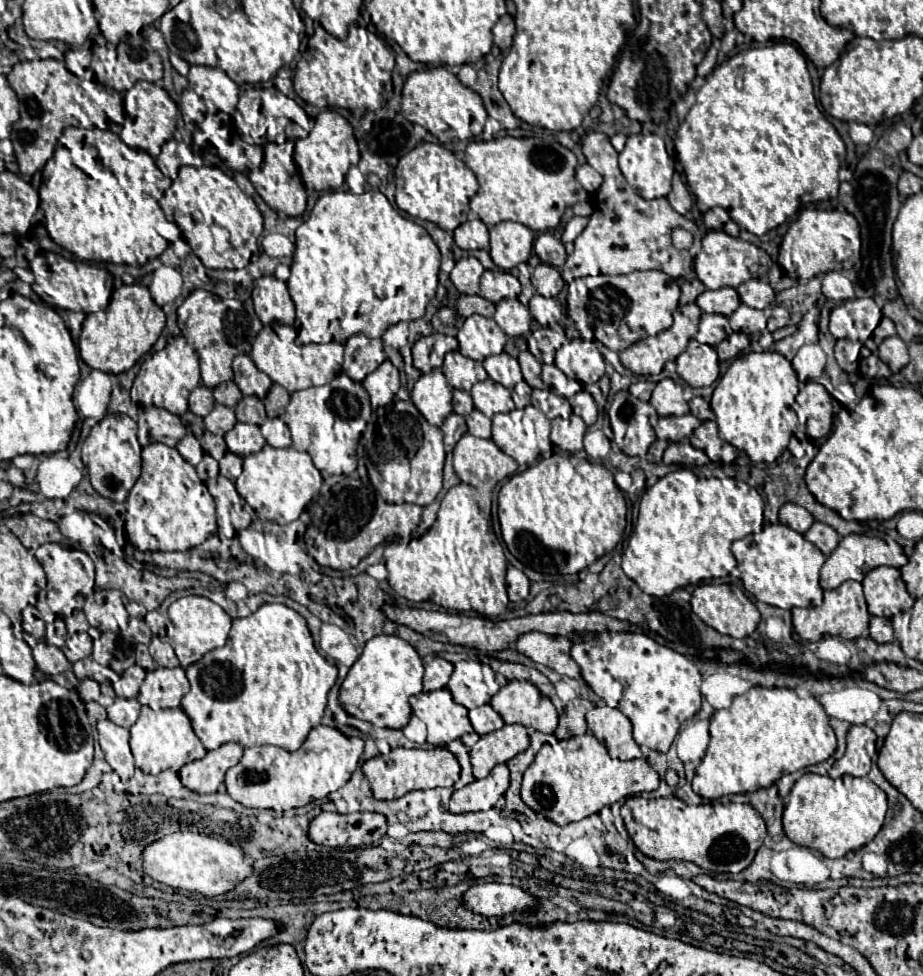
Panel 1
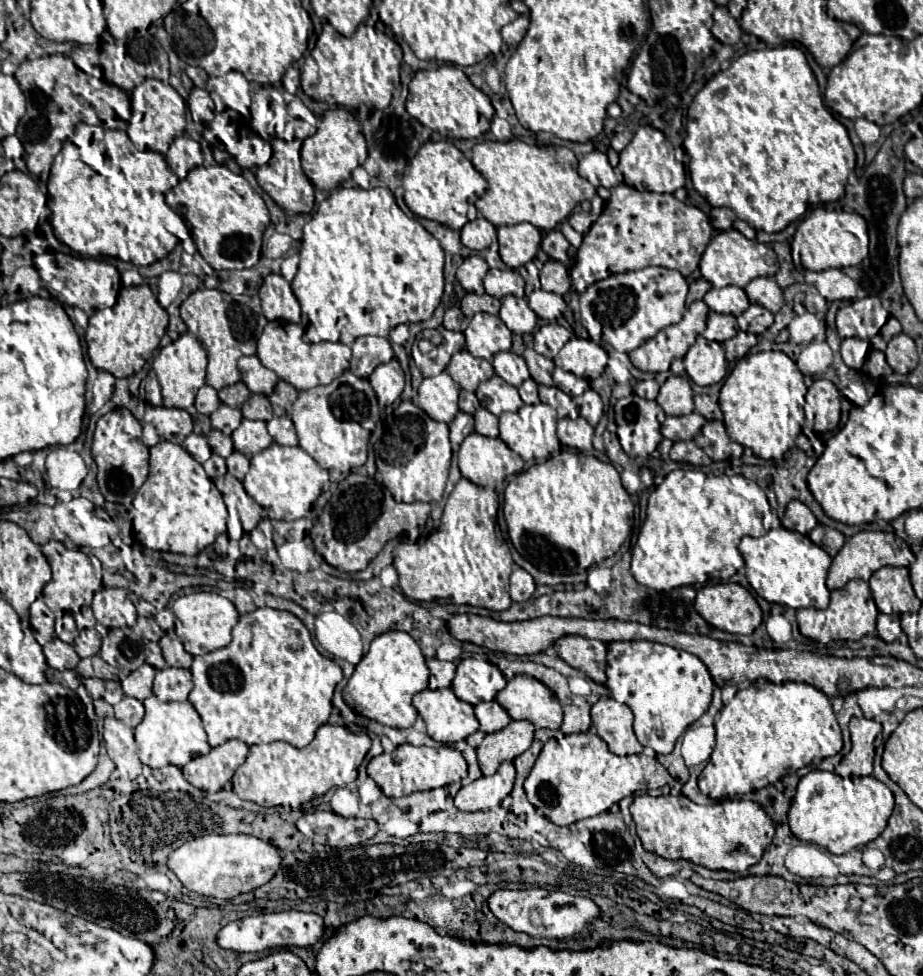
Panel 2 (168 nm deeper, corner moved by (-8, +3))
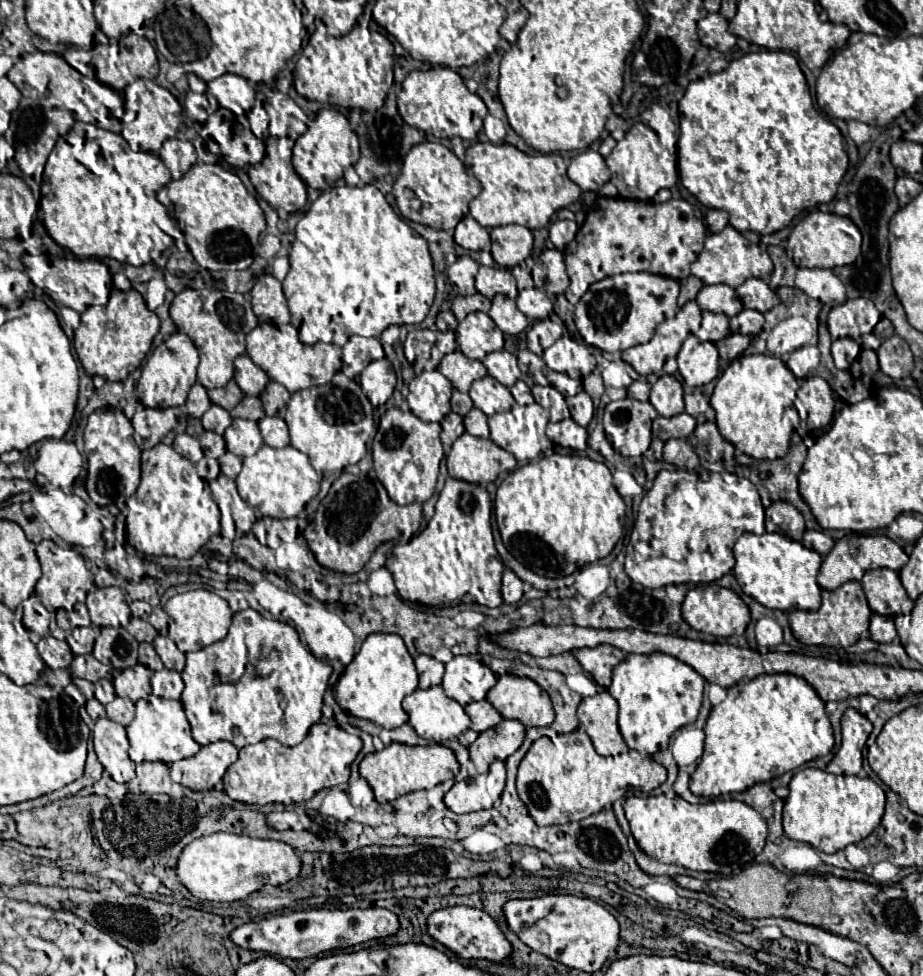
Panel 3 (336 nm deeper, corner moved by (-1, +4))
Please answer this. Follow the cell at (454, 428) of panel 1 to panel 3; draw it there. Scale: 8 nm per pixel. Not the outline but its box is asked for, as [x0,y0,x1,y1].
[441,413,465,452]

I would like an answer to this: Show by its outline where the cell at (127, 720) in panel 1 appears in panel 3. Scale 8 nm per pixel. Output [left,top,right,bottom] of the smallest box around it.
[107,697,135,727]

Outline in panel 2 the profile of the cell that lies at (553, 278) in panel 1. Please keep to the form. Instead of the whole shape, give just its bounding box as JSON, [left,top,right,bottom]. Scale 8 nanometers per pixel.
[540,260,570,294]

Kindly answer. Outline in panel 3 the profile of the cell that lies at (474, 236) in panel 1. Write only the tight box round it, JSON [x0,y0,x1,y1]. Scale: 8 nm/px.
[455,215,489,251]

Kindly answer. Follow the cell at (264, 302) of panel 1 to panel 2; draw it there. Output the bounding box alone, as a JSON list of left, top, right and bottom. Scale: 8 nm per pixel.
[258,274,300,322]

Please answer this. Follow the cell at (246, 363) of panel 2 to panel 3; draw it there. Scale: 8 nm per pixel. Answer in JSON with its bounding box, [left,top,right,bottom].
[235,355,269,395]

